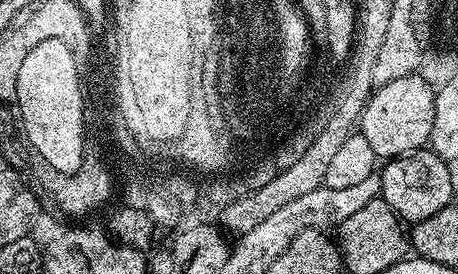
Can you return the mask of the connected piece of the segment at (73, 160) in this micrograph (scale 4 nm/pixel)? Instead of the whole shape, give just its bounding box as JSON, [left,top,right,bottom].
[17,39,85,173]

